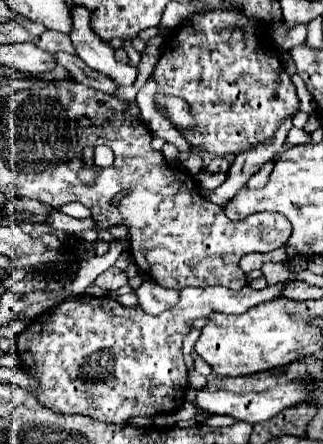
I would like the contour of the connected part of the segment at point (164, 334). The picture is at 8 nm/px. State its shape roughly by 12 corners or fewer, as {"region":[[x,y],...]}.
{"region":[[186,288],[158,316],[66,302],[16,336],[34,398],[116,426],[186,400],[192,318],[280,298]]}

